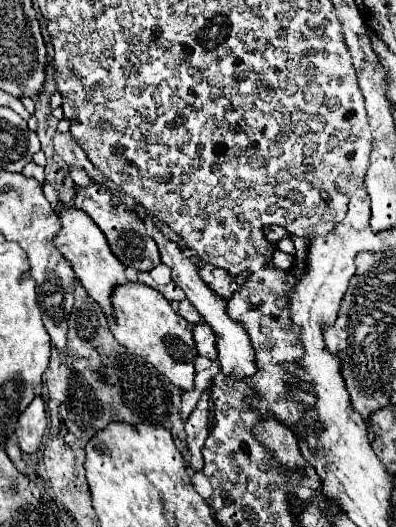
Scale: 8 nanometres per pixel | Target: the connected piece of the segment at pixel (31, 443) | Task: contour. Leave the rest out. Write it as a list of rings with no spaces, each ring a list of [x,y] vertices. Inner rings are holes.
[[[36,396],[16,424],[16,436],[22,452],[38,452],[44,432],[46,432],[46,402],[42,396]]]

